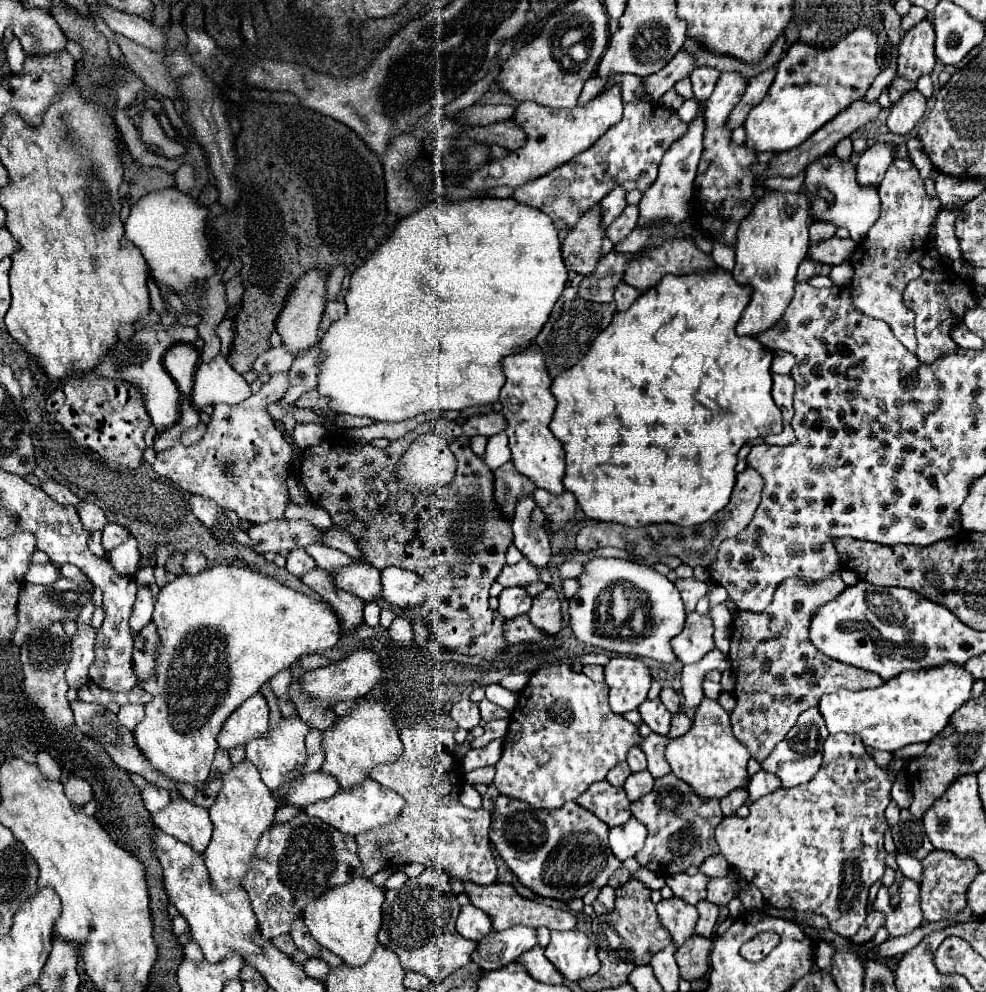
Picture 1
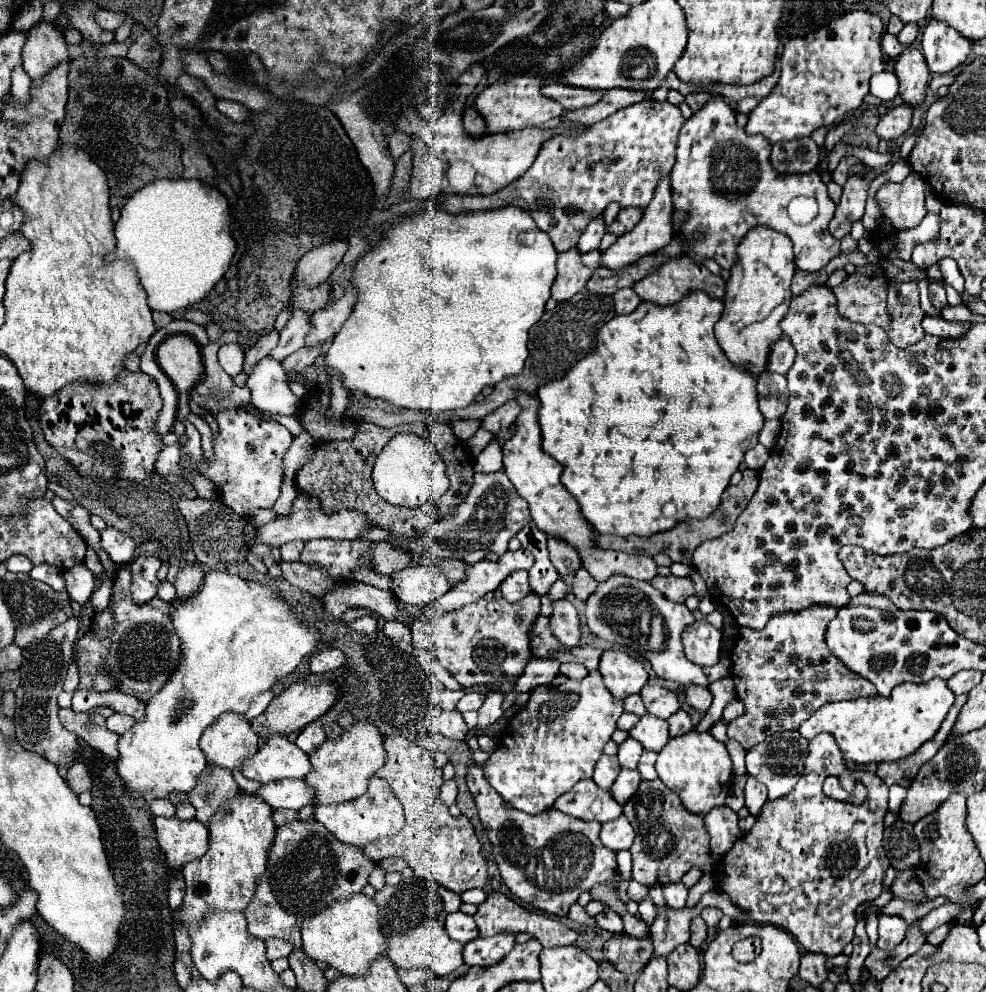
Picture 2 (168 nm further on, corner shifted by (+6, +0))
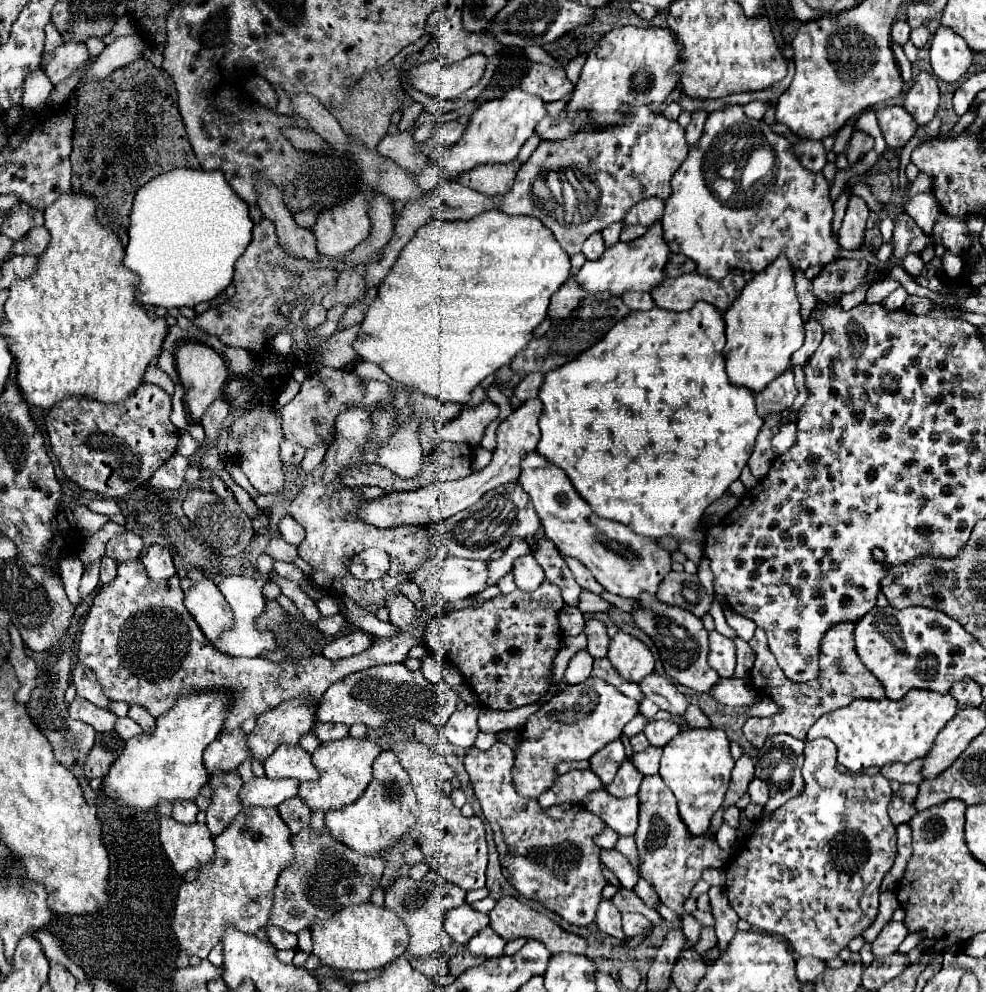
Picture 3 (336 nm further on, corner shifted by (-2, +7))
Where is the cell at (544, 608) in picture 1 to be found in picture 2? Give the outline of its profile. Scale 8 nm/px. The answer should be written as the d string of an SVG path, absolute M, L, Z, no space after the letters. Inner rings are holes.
M557 599L553 603L553 615L549 617L551 633L567 647L579 645L579 617L575 607L567 599Z

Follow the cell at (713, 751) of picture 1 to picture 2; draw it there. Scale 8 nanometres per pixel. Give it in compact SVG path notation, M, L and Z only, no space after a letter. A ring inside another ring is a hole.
M695 729L691 733L669 739L667 745L659 751L655 769L659 779L681 797L683 805L691 813L697 815L703 815L709 809L725 803L733 777L731 757L725 743L717 741L709 731L699 733Z

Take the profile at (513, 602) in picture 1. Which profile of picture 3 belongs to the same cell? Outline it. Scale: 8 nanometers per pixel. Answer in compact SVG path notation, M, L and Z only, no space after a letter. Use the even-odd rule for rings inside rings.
M533 554L517 558L517 562L513 562L513 574L515 574L517 588L519 590L527 590L527 592L537 590L537 586L545 580L545 572L537 564Z

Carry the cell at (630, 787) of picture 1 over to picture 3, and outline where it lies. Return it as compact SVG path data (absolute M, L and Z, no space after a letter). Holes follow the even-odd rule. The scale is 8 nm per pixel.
M625 760L623 766L617 770L617 776L613 778L611 784L605 786L605 790L611 794L611 796L617 796L617 798L627 798L627 796L635 796L637 790L639 790L639 784L641 784L643 776L637 772L637 768Z

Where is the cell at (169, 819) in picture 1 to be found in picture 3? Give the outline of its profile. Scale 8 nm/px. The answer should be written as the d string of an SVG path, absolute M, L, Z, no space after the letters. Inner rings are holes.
M161 818L159 840L179 876L209 864L215 854L213 838L205 824L181 826L173 818Z

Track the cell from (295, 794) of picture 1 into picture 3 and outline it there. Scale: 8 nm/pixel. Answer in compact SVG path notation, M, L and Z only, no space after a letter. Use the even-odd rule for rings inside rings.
M253 778L251 782L243 784L239 792L239 802L241 806L279 806L283 800L297 796L297 786L299 784L289 778Z

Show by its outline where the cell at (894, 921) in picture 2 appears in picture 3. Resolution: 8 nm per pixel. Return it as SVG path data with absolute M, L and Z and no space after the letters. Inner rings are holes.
M903 922L885 924L885 928L879 932L875 942L871 944L873 956L879 958L879 956L889 956L889 954L897 952L897 948L905 940L905 936L907 936L907 930L905 930Z

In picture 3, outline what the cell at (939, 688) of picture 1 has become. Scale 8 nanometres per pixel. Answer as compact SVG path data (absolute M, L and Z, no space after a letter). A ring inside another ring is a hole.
M911 690L899 702L889 698L881 702L857 700L841 710L823 714L809 730L807 740L827 736L837 746L837 762L851 772L863 772L871 766L885 766L893 762L909 764L917 758L923 758L937 734L945 728L949 720L957 714L957 700L951 694L933 694L927 690Z

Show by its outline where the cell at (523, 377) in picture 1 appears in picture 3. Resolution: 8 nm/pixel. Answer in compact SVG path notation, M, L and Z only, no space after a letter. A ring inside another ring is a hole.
M531 452L529 456L525 456L521 466L523 466L523 470L519 476L519 484L523 486L523 490L527 490L527 494L531 496L531 500L535 504L537 516L543 526L543 534L555 544L555 548L561 552L561 556L577 558L585 568L589 568L593 578L611 594L631 598L631 600L641 598L641 592L647 592L651 596L657 594L661 580L671 572L671 556L663 546L659 546L653 538L635 534L631 528L621 526L619 522L609 522L609 520L597 518L589 510L589 504L585 504L585 500L577 494L577 490L573 490L573 484L569 482L569 478L565 478L565 472L557 470L557 466L553 466L551 462L545 462L537 452Z

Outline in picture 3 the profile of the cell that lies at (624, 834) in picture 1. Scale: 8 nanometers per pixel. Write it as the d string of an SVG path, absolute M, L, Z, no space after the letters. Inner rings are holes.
M593 790L585 798L585 808L591 814L599 816L609 828L613 828L619 836L635 834L637 830L637 812L639 812L639 798L613 798L605 790Z

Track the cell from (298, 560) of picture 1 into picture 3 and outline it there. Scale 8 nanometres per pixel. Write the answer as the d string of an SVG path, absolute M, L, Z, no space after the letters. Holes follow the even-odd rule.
M291 516L281 518L281 522L279 522L279 532L281 532L281 536L283 536L289 544L295 544L295 546L299 546L299 544L303 542L303 538L305 538L303 526L301 526L297 520L293 520Z

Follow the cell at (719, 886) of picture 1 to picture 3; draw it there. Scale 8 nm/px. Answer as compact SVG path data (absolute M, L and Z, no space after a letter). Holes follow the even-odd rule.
M711 886L709 898L711 898L711 912L715 916L715 932L717 932L717 938L719 938L717 946L719 946L719 950L725 950L729 946L729 942L733 940L735 932L737 932L739 916L729 906L725 888Z

